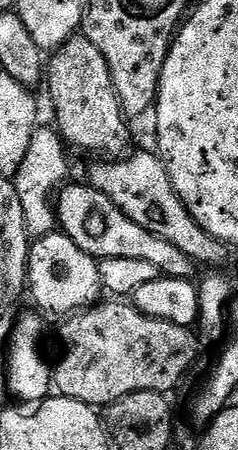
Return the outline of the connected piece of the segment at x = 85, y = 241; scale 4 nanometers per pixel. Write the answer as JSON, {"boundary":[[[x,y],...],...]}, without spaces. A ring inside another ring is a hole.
{"boundary":[[[65,183],[59,189],[54,200],[56,218],[59,227],[65,236],[70,237],[86,254],[95,256],[97,261],[106,258],[142,258],[145,262],[150,262],[153,266],[158,266],[158,270],[165,276],[192,280],[198,265],[195,260],[178,250],[174,242],[166,242],[150,230],[142,230],[138,222],[130,222],[126,214],[106,194],[92,187],[91,183],[84,184]]]}

